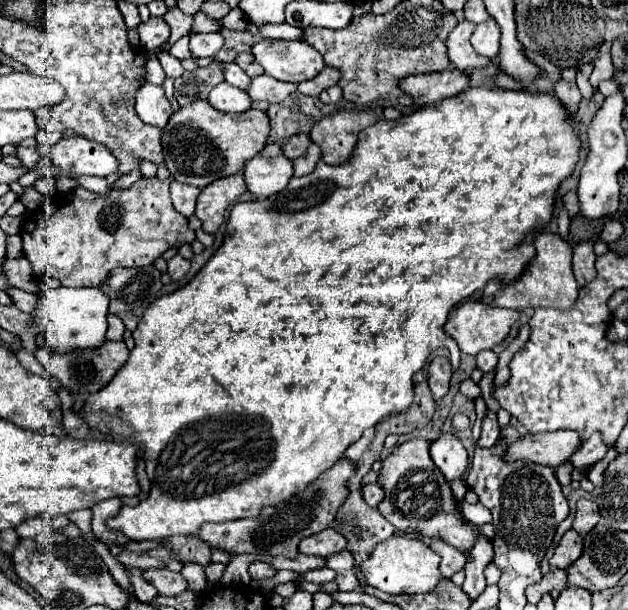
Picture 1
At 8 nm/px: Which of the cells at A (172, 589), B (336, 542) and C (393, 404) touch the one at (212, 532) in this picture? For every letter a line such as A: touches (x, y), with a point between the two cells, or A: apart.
A: apart
B: touches (312, 535)
C: touches (270, 505)

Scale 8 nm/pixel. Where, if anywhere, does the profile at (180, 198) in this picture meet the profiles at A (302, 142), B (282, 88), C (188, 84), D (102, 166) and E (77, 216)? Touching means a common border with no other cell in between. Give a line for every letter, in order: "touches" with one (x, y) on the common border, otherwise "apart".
A: apart
B: apart
C: apart
D: apart
E: touches (172, 203)

